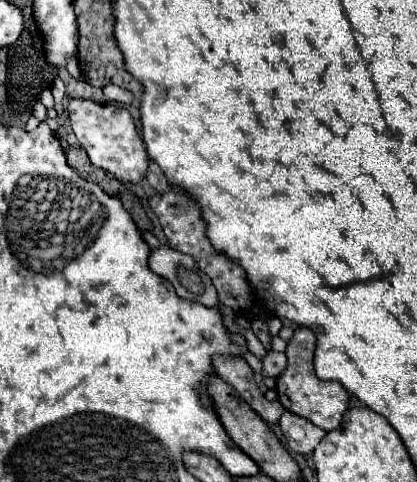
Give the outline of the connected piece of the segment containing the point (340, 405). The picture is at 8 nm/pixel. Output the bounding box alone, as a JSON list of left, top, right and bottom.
[277,327,349,431]

